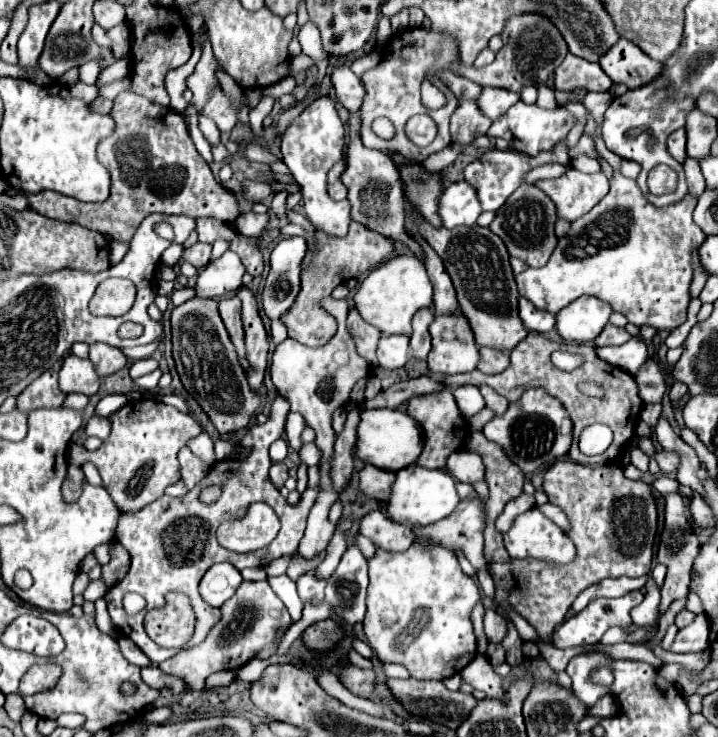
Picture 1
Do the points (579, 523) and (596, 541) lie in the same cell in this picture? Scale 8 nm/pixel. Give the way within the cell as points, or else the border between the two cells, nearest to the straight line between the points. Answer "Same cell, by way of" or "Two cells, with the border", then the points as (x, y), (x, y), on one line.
Same cell, by way of (589, 546)

